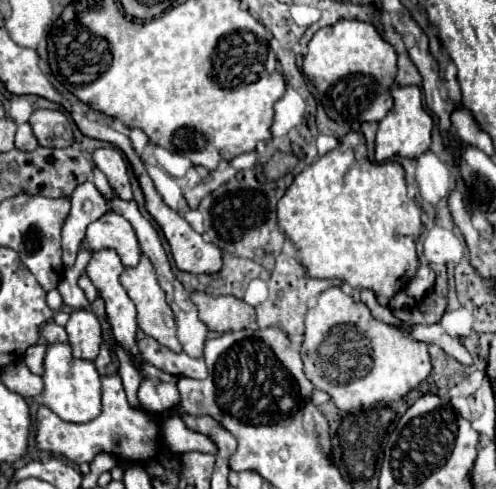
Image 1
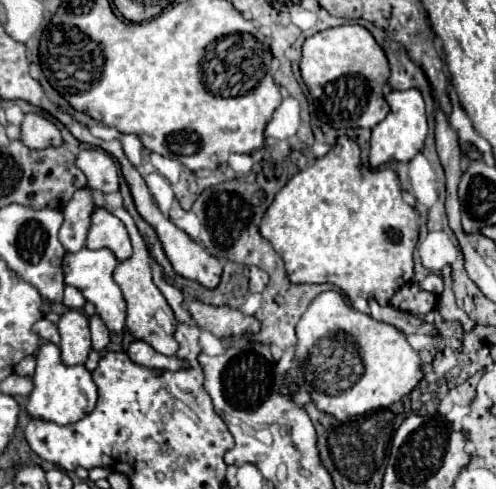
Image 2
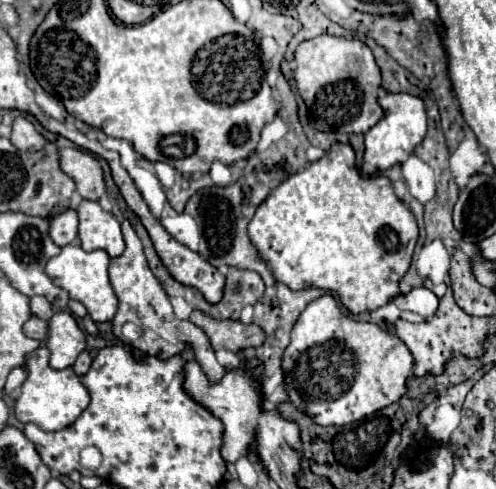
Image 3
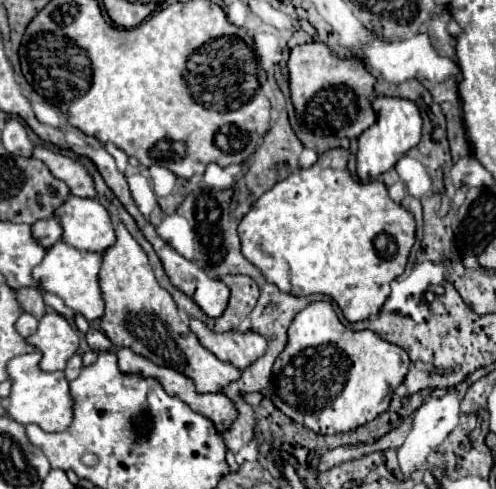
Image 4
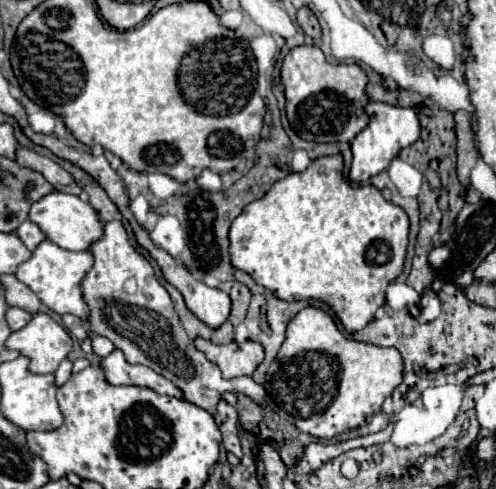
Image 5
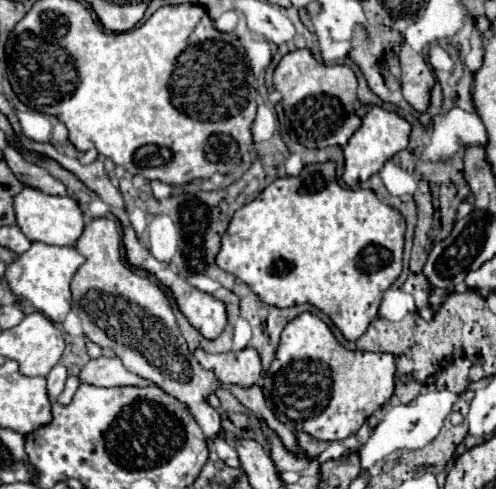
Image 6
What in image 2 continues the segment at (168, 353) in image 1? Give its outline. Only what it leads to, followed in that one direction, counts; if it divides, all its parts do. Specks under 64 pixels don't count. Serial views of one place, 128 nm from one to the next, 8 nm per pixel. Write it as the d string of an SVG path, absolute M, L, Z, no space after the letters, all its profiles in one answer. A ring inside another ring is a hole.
M134 340L128 346L128 356L132 358L132 362L154 370L188 370L190 368L186 360L180 360L176 356L164 356L156 352L148 342L142 342L142 340Z

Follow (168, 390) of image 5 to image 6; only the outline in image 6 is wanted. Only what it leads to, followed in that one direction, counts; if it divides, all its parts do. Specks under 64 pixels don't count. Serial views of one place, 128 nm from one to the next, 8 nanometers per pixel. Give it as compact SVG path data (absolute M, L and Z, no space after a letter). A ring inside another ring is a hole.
M100 356L90 360L80 372L80 382L88 382L94 386L152 386L150 380L128 372L118 356Z

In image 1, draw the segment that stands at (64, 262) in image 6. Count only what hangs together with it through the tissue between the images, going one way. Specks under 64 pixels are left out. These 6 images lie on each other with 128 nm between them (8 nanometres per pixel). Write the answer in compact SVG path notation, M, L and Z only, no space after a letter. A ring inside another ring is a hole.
M98 250L92 254L88 266L86 266L86 274L90 276L90 280L94 282L96 290L100 292L100 296L106 302L106 314L110 318L112 324L112 334L114 338L128 350L128 354L138 362L144 364L144 358L140 356L140 348L136 348L136 334L138 334L138 320L136 320L136 306L132 304L130 296L126 294L124 286L120 284L120 276L124 272L124 264L120 262L120 256L116 254L116 250Z

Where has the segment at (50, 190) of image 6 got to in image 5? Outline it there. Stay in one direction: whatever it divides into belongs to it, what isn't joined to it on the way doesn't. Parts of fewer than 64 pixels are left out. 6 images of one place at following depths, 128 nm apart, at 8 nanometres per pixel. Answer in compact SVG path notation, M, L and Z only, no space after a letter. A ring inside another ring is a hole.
M18 148L16 152L16 162L20 162L22 166L28 166L32 170L38 170L40 174L44 174L44 178L60 192L68 192L68 194L82 194L82 188L78 186L78 182L74 180L72 174L68 174L60 164L56 164L54 160L36 154L34 150L28 148Z

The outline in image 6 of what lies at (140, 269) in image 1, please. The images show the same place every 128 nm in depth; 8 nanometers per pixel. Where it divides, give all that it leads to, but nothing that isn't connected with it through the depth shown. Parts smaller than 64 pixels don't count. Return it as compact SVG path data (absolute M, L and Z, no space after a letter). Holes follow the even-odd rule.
M88 220L82 236L76 242L76 250L86 258L86 262L78 268L76 276L72 278L72 310L82 318L84 336L88 340L98 344L100 348L112 348L130 372L156 382L166 394L184 402L208 438L214 438L218 434L220 414L208 404L206 398L216 390L224 388L236 392L236 398L244 402L248 410L260 414L266 420L266 424L280 434L288 450L296 450L296 440L292 432L274 418L258 386L240 388L236 384L220 384L214 372L200 368L198 360L188 350L186 340L176 324L166 292L148 276L136 274L124 260L122 236L114 220Z

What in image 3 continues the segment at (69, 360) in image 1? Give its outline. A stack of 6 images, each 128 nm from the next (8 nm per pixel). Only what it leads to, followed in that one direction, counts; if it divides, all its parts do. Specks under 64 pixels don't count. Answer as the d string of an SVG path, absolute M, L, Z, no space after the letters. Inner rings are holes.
M40 346L38 350L34 350L28 358L26 358L26 368L28 368L28 378L22 384L22 394L16 400L16 408L14 414L20 422L28 424L36 424L42 430L62 430L68 424L72 424L80 412L84 412L84 408L88 408L88 388L84 388L80 376L76 376L76 372L72 372L72 368L64 368L64 370L54 370L48 364L48 348Z

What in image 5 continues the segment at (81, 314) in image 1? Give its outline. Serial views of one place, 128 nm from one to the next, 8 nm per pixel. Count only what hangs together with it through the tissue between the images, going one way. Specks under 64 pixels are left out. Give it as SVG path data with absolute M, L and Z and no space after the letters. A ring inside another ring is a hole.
M38 312L30 324L6 340L6 346L18 350L30 358L30 370L34 374L56 372L60 362L72 350L72 338L68 330L58 324L50 314Z

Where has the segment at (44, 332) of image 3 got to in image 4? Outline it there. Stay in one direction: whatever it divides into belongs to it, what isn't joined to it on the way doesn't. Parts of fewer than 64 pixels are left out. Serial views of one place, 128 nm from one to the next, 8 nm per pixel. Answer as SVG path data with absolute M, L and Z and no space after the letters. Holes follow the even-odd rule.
M22 314L22 316L18 318L18 322L16 322L16 330L18 330L24 338L32 336L32 332L36 332L36 328L38 328L38 320L36 320L32 314Z

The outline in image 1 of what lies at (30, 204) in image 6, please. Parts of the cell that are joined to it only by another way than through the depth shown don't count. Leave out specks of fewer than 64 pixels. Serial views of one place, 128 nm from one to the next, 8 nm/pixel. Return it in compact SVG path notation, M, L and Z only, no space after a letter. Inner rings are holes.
M106 212L102 218L92 222L86 232L86 244L92 250L114 248L124 266L136 266L140 262L140 244L136 240L136 232L132 232L132 224L124 220L124 216L116 212Z

